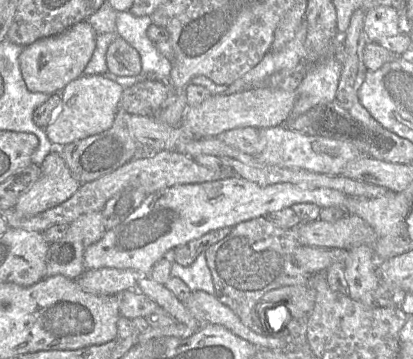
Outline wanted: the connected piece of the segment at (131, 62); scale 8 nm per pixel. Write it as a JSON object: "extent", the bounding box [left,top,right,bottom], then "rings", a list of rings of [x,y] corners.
{"extent":[106,37,142,76],"rings":[[[117,37],[106,52],[108,72],[116,76],[139,76],[142,64],[139,53],[121,37]]]}

